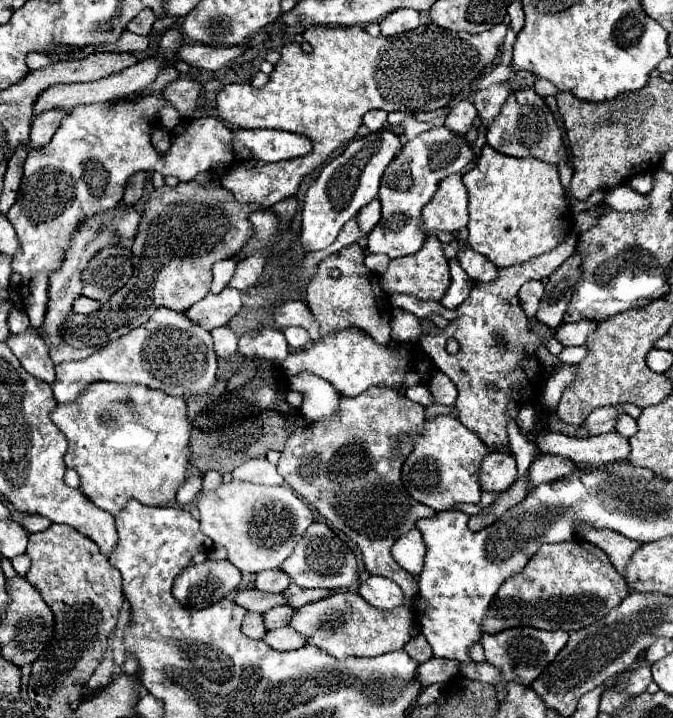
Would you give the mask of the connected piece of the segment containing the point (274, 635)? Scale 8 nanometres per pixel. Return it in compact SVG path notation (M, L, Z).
M290 625L268 631L262 641L276 651L292 651L292 649L300 649L306 645L306 639L300 633L296 633L294 629L290 629Z

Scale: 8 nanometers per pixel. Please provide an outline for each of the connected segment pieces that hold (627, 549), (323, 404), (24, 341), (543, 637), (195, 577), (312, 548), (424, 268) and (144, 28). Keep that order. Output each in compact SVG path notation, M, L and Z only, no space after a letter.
M590 525L578 527L578 537L584 539L584 541L594 543L596 547L600 547L610 557L610 561L616 567L616 571L622 573L622 577L626 575L626 563L628 563L628 559L642 545L642 543L636 543L636 541L632 541L632 539L616 533L616 531L594 529Z
M304 371L298 373L296 377L290 377L290 389L300 391L304 395L300 411L310 423L336 415L340 407L342 395L328 381L312 373Z
M30 327L26 333L12 335L12 337L8 337L6 343L12 349L12 353L18 357L22 367L32 377L36 377L44 383L54 383L54 379L56 379L54 363L50 361L46 341L40 337L40 333L36 329Z
M514 627L494 635L482 633L480 637L486 662L492 663L502 671L502 681L514 681L522 685L530 685L546 669L546 665L558 655L558 651L566 645L566 641L568 641L566 631L544 631L534 627Z
M206 559L200 565L190 565L186 567L174 581L172 587L172 595L178 599L178 603L182 603L182 607L186 609L202 609L206 605L212 605L220 599L224 599L230 591L234 591L240 583L242 575L240 571L230 563L230 561L212 561Z
M312 523L310 529L302 535L302 541L294 547L294 553L280 565L280 569L298 585L298 587L324 587L324 589L350 589L358 591L358 573L356 557L350 547L330 531L326 523Z
M430 237L428 241L424 241L422 249L412 255L392 259L388 265L388 271L382 275L382 289L386 293L404 293L422 301L428 301L428 299L440 301L448 287L450 287L448 259L442 253L442 243L438 241L438 237Z
M144 9L144 11L140 11L140 13L128 23L128 31L136 33L136 35L148 35L148 33L152 31L154 21L156 21L154 13L152 13L150 9Z

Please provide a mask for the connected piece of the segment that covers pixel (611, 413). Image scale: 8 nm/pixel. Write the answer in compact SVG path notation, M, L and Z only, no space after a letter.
M612 405L612 407L600 407L600 409L594 409L588 419L586 419L586 429L590 435L600 435L600 433L610 433L614 431L616 427L616 421L618 417L622 415L622 407L618 405Z

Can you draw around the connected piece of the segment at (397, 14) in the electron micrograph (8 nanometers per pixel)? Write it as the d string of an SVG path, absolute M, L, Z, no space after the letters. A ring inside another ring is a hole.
M396 9L380 21L380 31L382 31L384 37L394 37L394 35L412 31L418 25L420 25L418 23L418 11L414 11L414 9Z

